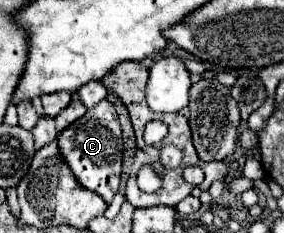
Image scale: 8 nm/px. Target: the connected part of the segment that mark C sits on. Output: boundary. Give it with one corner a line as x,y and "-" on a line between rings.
103,99
99,105
95,105
91,111
87,111
81,119
77,119
73,125
69,125
59,137
59,147
63,157
67,159
73,175
77,181
89,189
99,193
107,203
113,201
115,193
119,191
119,179
121,179
121,157
123,157
123,139
121,139
121,127
115,113
115,107

